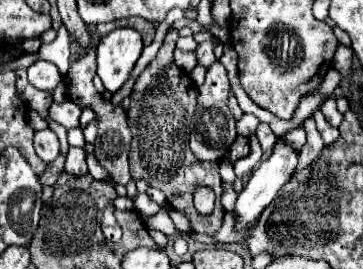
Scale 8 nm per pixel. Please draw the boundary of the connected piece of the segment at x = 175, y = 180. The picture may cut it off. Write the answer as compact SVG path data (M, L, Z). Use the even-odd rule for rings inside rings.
M170 27L158 55L138 75L132 87L132 93L130 93L132 103L128 109L128 125L132 131L130 173L132 173L132 179L146 179L148 185L164 191L168 203L174 209L188 215L196 233L204 233L212 237L220 229L222 217L224 217L224 209L220 205L220 195L222 195L222 181L218 175L220 161L206 163L206 187L214 189L216 193L216 209L212 215L204 217L192 205L192 193L198 185L202 185L202 181L196 179L192 173L188 173L188 167L196 161L196 157L192 155L188 147L188 137L190 137L190 119L196 111L198 89L194 81L190 79L190 75L174 63L176 39L178 39L178 31Z

